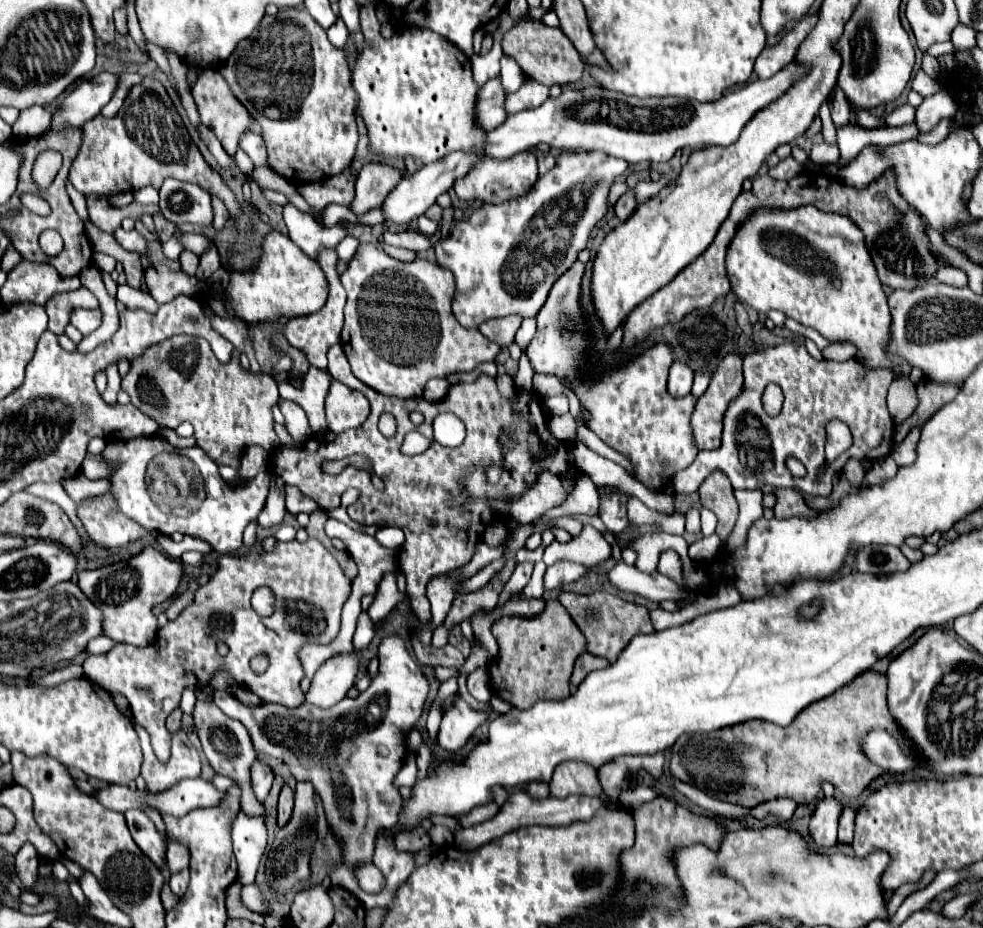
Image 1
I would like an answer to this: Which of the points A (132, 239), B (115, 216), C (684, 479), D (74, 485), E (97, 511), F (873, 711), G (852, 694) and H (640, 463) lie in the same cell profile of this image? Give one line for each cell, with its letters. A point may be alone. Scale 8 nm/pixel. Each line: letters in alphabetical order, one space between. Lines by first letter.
A
B
C
D
E
F G
H

